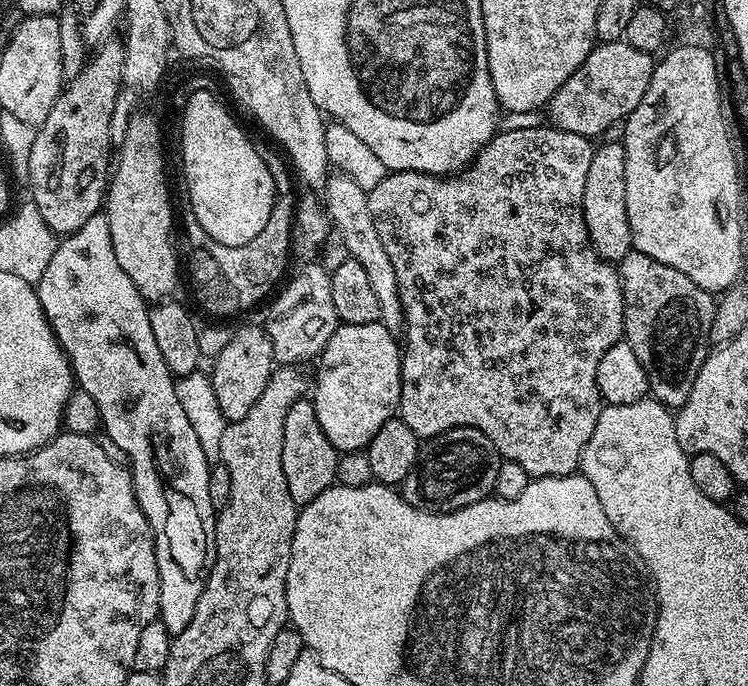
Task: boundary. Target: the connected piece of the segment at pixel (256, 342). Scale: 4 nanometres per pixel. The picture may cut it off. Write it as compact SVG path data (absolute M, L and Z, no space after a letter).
M259 323L244 324L233 331L230 342L211 361L212 372L210 379L214 398L217 399L218 410L224 415L225 421L231 422L246 418L250 406L266 390L266 382L270 382L274 361L272 359L272 347L267 332Z

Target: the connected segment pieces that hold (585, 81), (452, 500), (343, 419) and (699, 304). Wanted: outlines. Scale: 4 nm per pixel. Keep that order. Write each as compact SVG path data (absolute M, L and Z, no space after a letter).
M622 40L597 43L591 54L558 86L558 90L546 105L546 120L553 128L561 128L570 134L582 134L589 138L600 138L612 127L619 125L642 102L642 94L646 94L646 86L650 86L650 78L654 67L653 53L634 50Z
M451 428L421 443L420 456L402 485L403 498L423 512L457 512L493 495L494 478L501 463L491 442L477 428Z
M340 324L326 342L318 357L320 369L314 376L314 403L318 426L330 438L337 453L359 452L367 449L369 442L382 430L387 420L393 419L400 403L400 362L402 348L397 337L384 324Z
M635 250L626 254L618 262L620 285L624 291L624 340L638 354L638 362L648 375L648 386L651 399L664 405L669 410L678 410L690 398L694 378L698 378L698 370L702 370L704 360L710 351L710 326L714 322L716 300L713 293L702 290L686 274L674 270L674 266L666 266L650 254L642 254Z

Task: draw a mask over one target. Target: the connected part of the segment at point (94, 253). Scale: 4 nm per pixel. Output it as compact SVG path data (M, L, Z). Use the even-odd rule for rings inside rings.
M103 211L95 212L90 218L86 218L86 222L82 222L82 226L78 230L67 233L57 243L54 258L50 258L50 266L46 266L46 274L42 274L40 279L38 295L48 324L52 327L52 333L55 334L56 341L68 358L68 365L72 368L75 383L82 390L86 390L86 394L90 394L90 398L94 398L94 402L98 402L103 435L108 435L107 439L110 443L118 446L118 450L124 452L125 461L130 465L132 485L136 491L136 497L150 522L150 530L156 535L156 561L158 562L158 578L160 579L160 615L158 618L172 637L182 634L182 630L186 630L186 626L190 626L190 618L194 618L198 598L206 586L208 575L212 572L216 546L217 513L213 511L209 499L210 458L202 450L201 443L198 442L197 435L194 434L194 428L190 426L190 420L186 418L186 412L182 410L182 404L178 402L176 380L171 370L166 366L162 353L158 351L158 342L154 342L154 330L150 330L150 318L148 317L149 305L138 290L138 286L134 286L134 282L130 282L130 274L126 274L126 270L122 270L122 265L118 263L118 258L114 255L114 246L110 238L110 222Z

